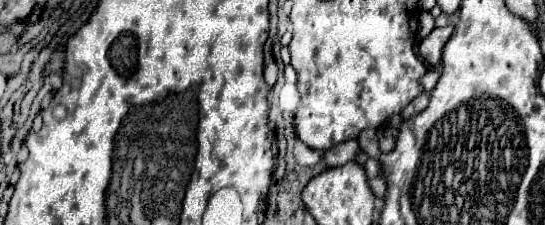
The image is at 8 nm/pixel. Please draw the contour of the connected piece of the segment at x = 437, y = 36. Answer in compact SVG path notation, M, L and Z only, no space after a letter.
M447 24L443 28L435 28L427 38L421 40L419 44L419 56L431 64L431 66L437 66L441 62L441 52L443 52L443 46L445 42L449 40L449 36L453 34L455 26L453 24Z

